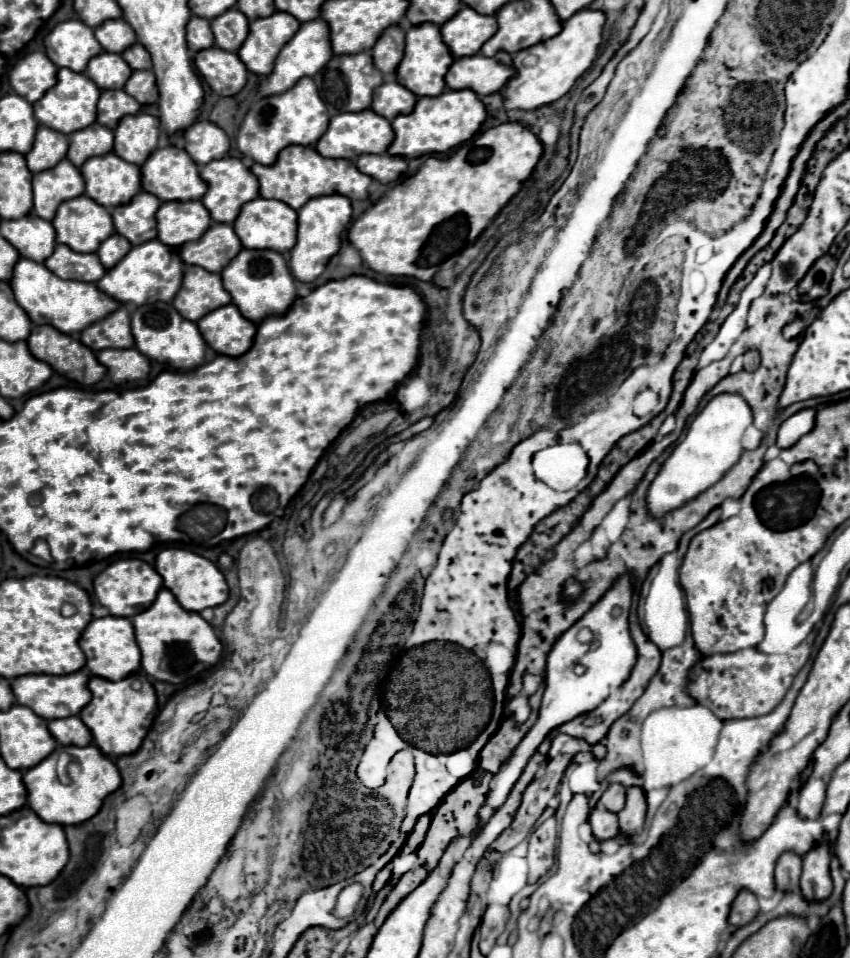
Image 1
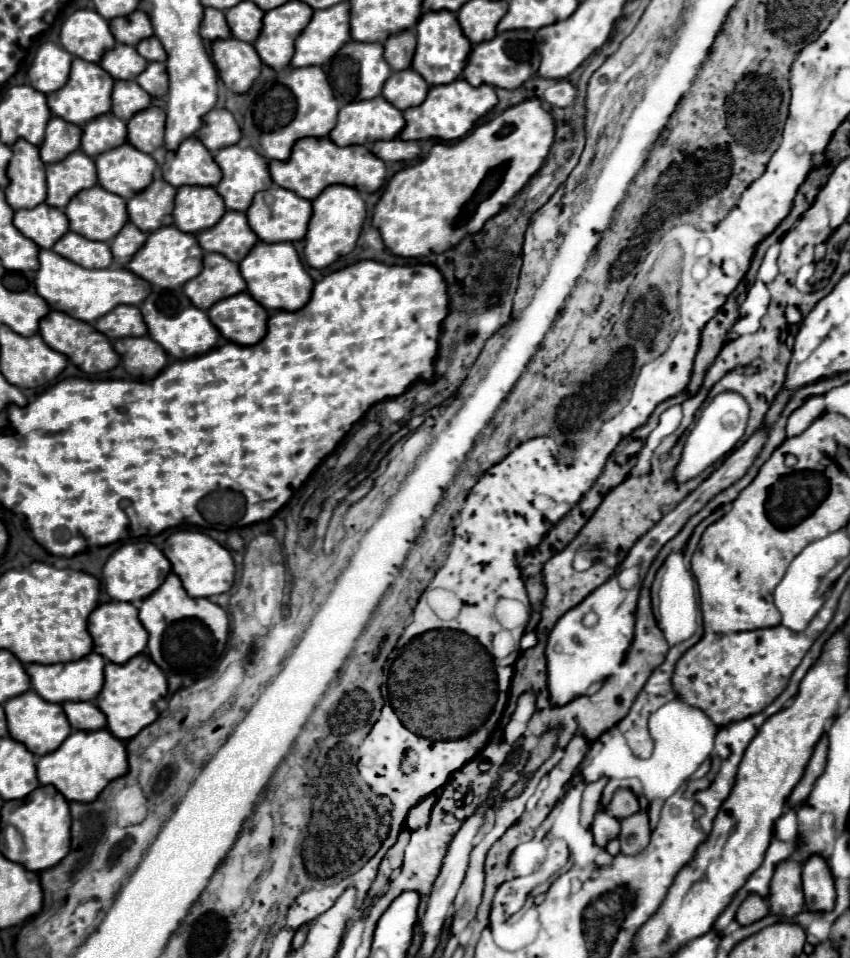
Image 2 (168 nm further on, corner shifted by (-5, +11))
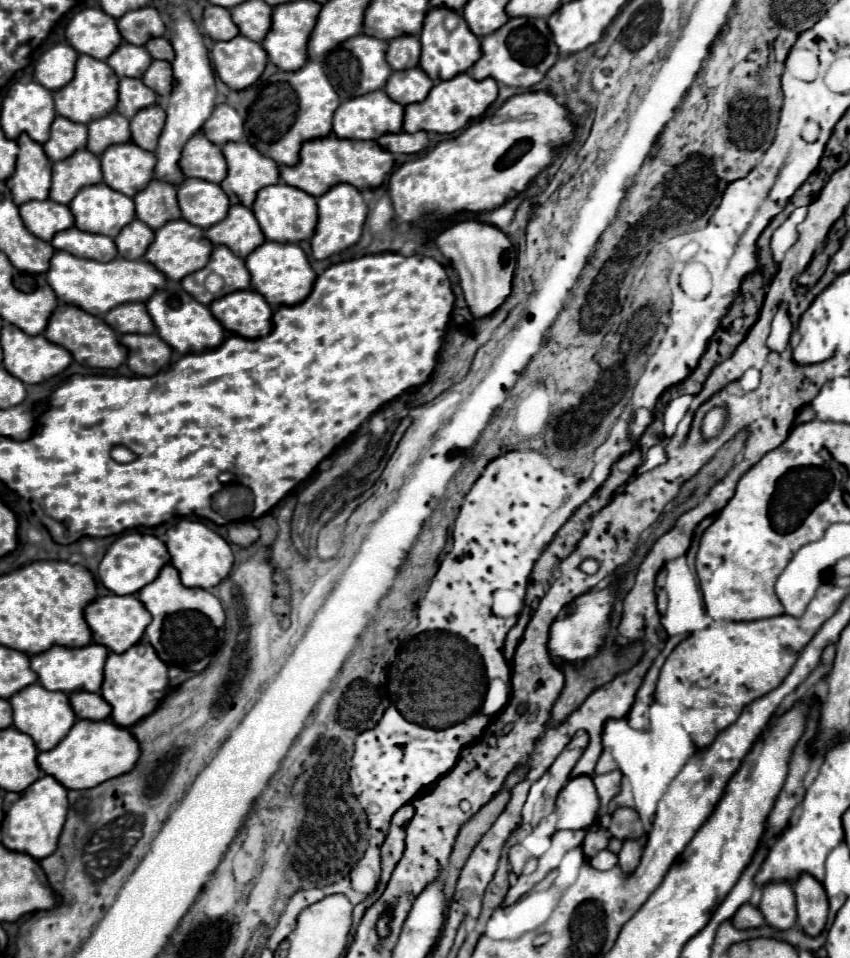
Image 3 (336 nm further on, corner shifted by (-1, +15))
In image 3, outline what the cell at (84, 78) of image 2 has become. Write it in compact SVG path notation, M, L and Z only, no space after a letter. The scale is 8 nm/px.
M81 54L77 60L77 70L75 70L75 78L63 86L61 90L57 90L53 94L55 98L55 110L57 114L73 120L73 122L81 122L81 124L89 124L91 120L109 116L117 104L119 98L119 78L115 76L115 72L109 68L107 62L95 60L91 56Z

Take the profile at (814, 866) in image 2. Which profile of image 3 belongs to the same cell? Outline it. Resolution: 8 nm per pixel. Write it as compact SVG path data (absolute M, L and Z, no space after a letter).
M803 874L795 880L793 892L797 898L797 926L807 936L819 936L825 928L829 910L823 886L811 874Z

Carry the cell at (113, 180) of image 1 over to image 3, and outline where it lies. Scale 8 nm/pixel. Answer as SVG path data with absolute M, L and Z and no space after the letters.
M133 142L111 146L101 156L105 184L125 196L135 196L153 178L155 156Z

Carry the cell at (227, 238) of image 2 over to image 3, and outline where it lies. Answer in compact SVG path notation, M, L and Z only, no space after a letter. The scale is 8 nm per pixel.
M243 204L231 206L227 218L221 220L221 222L217 222L215 226L207 228L205 236L215 246L223 244L223 246L231 248L231 252L235 256L239 256L239 258L245 258L259 244L265 242L265 234L259 228L259 222L255 220L253 210L247 208L247 206L243 206Z

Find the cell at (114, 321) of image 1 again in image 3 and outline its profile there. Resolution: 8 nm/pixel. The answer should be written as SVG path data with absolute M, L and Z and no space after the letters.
M129 302L121 304L113 310L109 310L103 318L115 332L119 334L153 334L155 324L147 312L147 306L143 302Z

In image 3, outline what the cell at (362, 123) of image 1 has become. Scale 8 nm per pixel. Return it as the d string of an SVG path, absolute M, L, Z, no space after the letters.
M385 90L367 92L363 96L351 98L343 102L333 116L333 132L339 138L351 138L351 140L377 140L379 136L387 132L401 132L403 130L403 106L391 100Z

